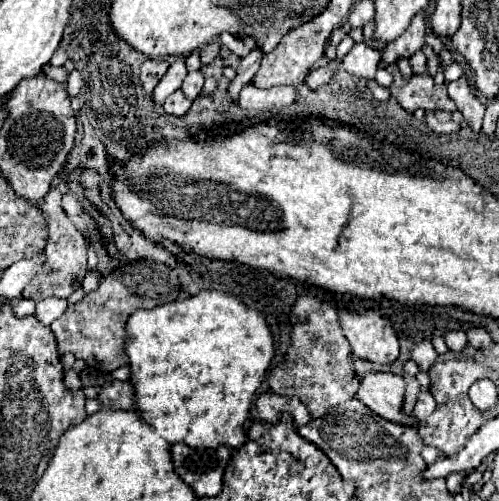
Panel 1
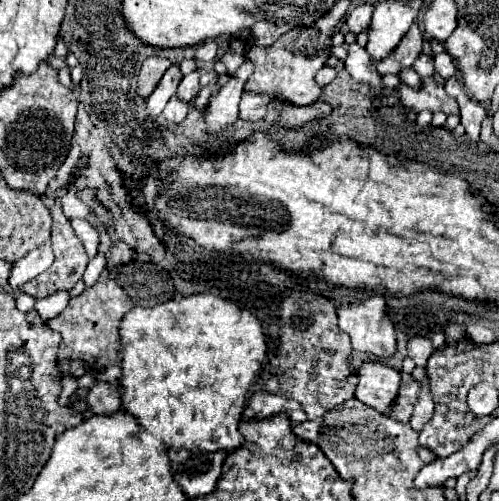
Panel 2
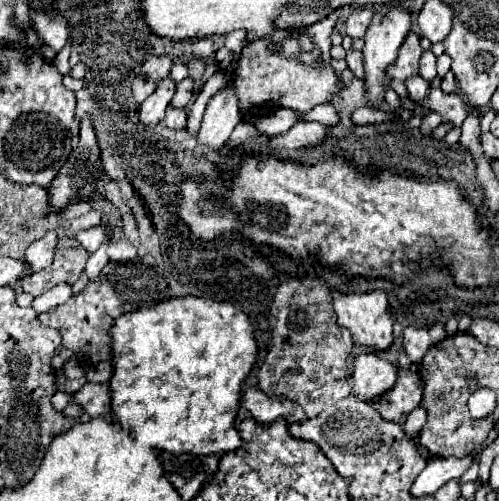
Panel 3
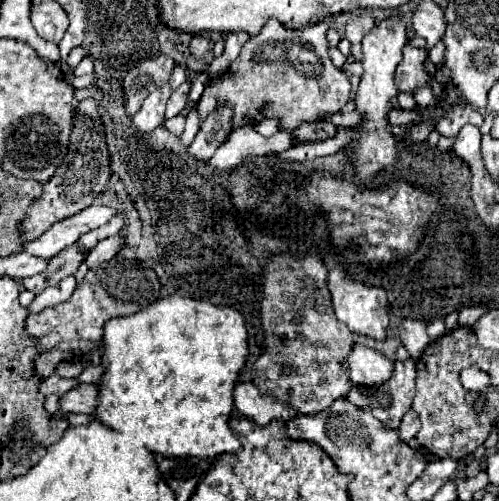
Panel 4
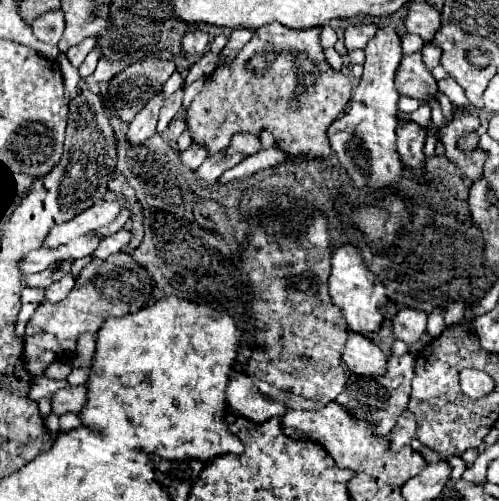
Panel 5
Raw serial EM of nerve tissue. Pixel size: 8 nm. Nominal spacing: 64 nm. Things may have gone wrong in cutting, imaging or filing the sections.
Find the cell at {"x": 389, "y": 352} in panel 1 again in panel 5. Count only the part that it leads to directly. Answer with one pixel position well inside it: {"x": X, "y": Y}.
{"x": 363, "y": 299}

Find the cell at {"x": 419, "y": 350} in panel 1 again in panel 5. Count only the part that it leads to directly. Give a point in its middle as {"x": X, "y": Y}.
{"x": 409, "y": 325}

